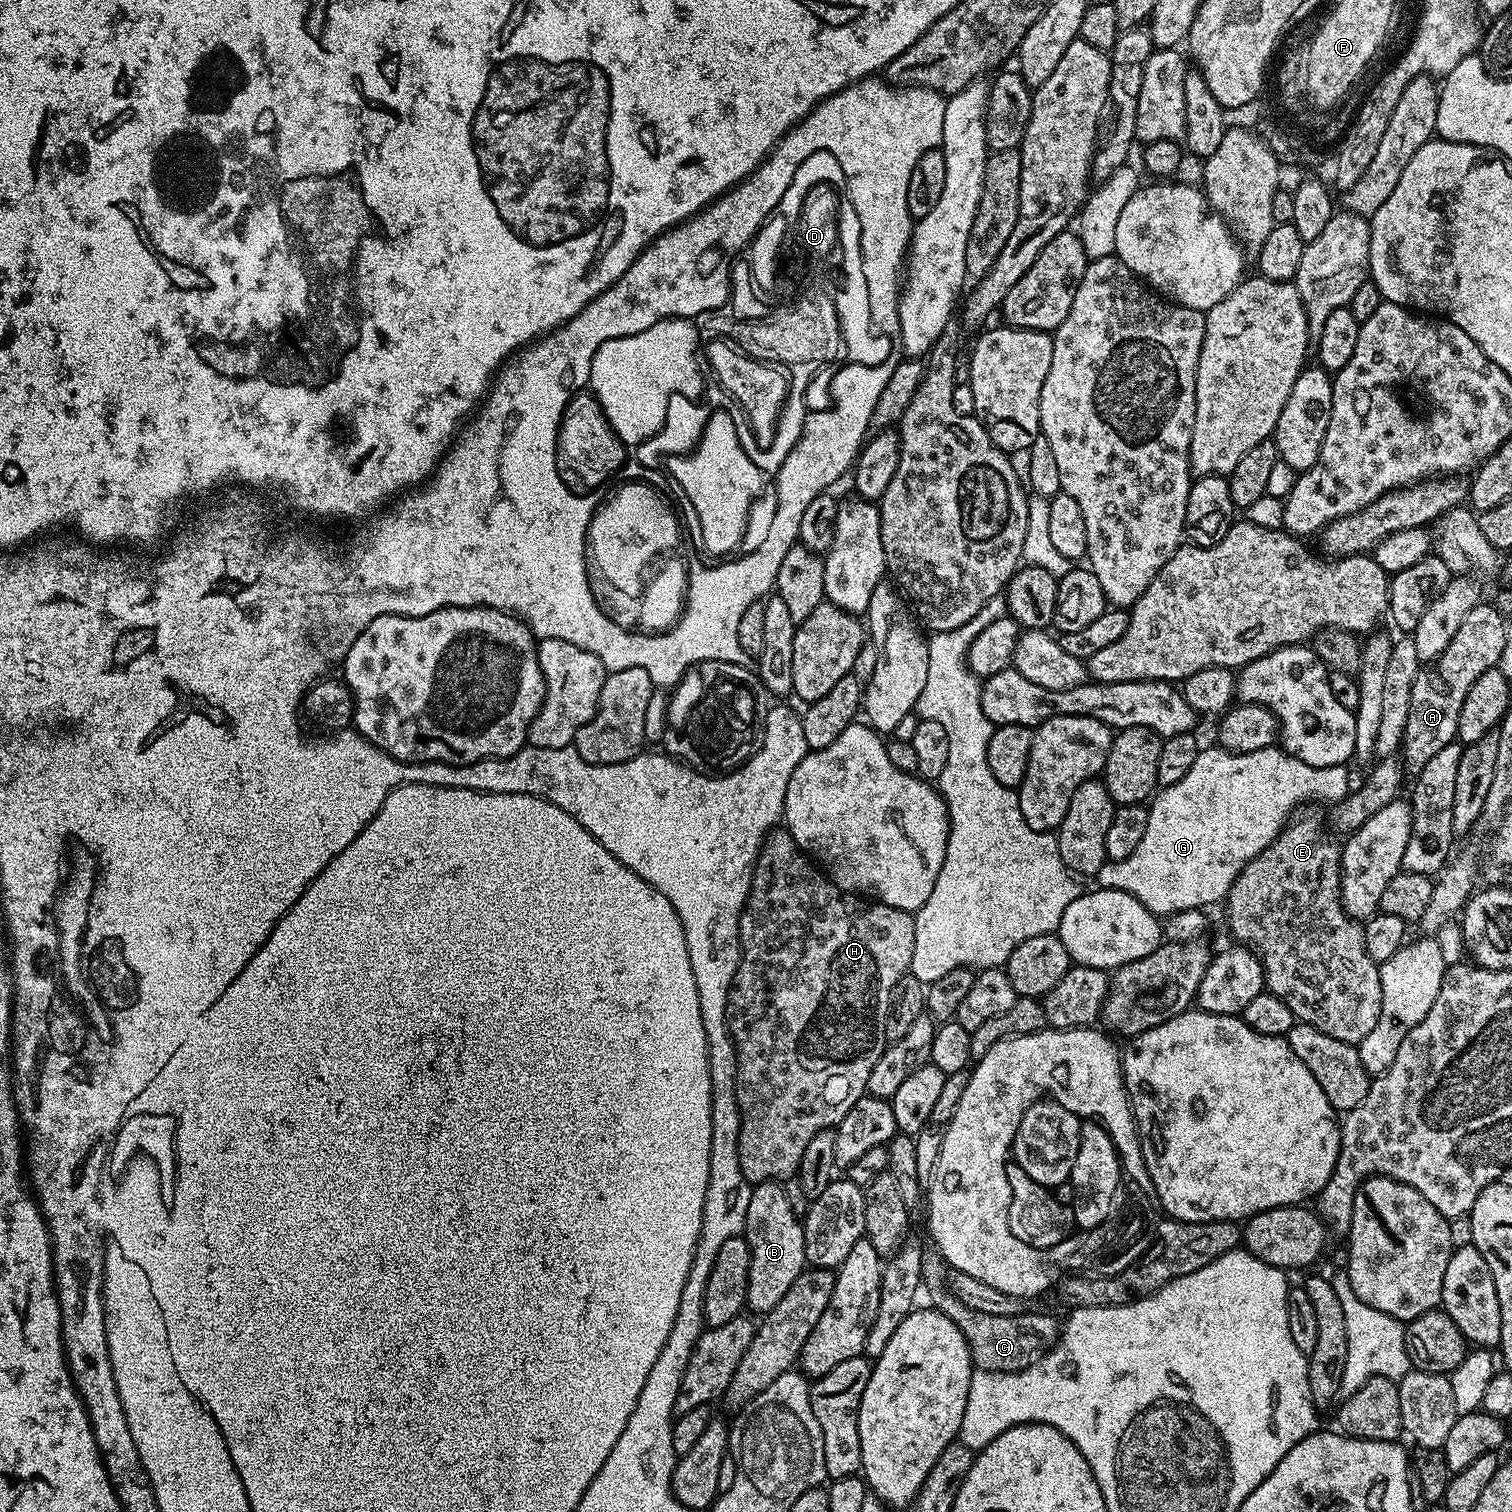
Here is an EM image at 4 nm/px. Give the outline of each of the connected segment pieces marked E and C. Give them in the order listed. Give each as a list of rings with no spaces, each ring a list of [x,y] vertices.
[[[1316,812],[1302,817],[1301,820],[1299,818],[1293,819],[1273,844],[1266,846],[1266,850],[1262,850],[1262,854],[1255,856],[1242,869],[1234,882],[1234,886],[1228,891],[1226,897],[1226,905],[1228,904],[1228,928],[1232,931],[1232,936],[1236,939],[1233,941],[1237,945],[1251,948],[1253,952],[1259,955],[1260,963],[1264,966],[1265,989],[1272,992],[1278,998],[1282,998],[1282,1002],[1286,1002],[1286,1006],[1290,1006],[1290,1010],[1296,1015],[1299,1023],[1314,1026],[1318,1030],[1322,1030],[1322,1034],[1330,1034],[1330,1038],[1338,1038],[1338,1042],[1346,1042],[1347,1044],[1359,1046],[1362,1038],[1366,1038],[1366,1034],[1370,1034],[1370,1030],[1374,1030],[1374,1022],[1378,1022],[1378,1014],[1382,1010],[1380,965],[1372,961],[1370,954],[1366,954],[1366,938],[1364,937],[1363,923],[1353,920],[1349,916],[1348,911],[1344,909],[1344,901],[1340,898],[1342,887],[1340,852],[1342,848],[1339,843],[1335,844],[1328,837],[1329,829],[1326,827],[1326,824],[1325,828],[1323,822],[1320,821],[1319,814]]]
[[[925,1258],[922,1262],[922,1284],[925,1289],[932,1291],[931,1307],[936,1308],[942,1314],[946,1314],[946,1318],[950,1318],[954,1322],[954,1326],[958,1326],[958,1330],[962,1330],[962,1334],[968,1343],[968,1349],[972,1355],[972,1363],[979,1371],[982,1372],[1017,1372],[1023,1368],[1027,1368],[1034,1358],[1039,1358],[1055,1345],[1058,1339],[1058,1324],[1055,1324],[1048,1316],[1039,1316],[1035,1310],[1029,1311],[1023,1316],[1007,1316],[1006,1318],[997,1318],[994,1314],[981,1314],[978,1310],[972,1310],[970,1306],[966,1306],[946,1287],[946,1265],[943,1259]]]

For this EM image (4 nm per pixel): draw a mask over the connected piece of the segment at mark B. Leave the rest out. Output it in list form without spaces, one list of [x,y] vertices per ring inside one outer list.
[[[767,1180],[764,1184],[757,1184],[753,1187],[752,1193],[750,1194],[750,1207],[746,1209],[746,1222],[744,1223],[743,1238],[746,1243],[750,1246],[750,1278],[748,1279],[748,1285],[746,1286],[746,1308],[749,1313],[763,1314],[774,1310],[774,1306],[778,1306],[778,1301],[786,1295],[786,1290],[790,1290],[790,1286],[794,1286],[794,1282],[800,1276],[801,1272],[805,1271],[806,1268],[806,1246],[804,1245],[804,1225],[798,1219],[798,1212],[792,1209],[792,1200],[784,1193],[785,1185],[783,1183]]]

